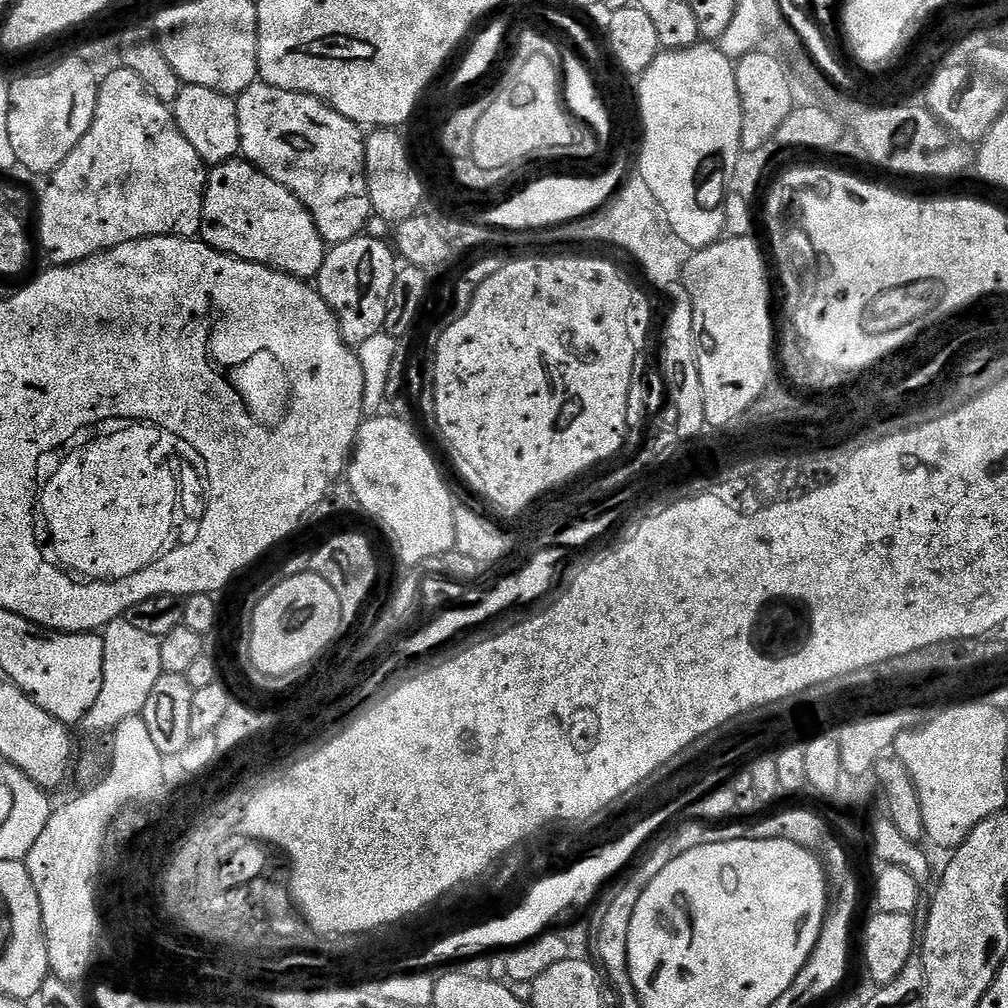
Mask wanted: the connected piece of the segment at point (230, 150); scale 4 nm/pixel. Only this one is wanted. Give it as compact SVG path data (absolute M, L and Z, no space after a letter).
M184 84L178 98L170 107L178 130L182 130L186 142L190 142L190 146L198 150L198 158L202 158L205 165L224 164L241 155L238 110L233 97L222 94L218 90L210 90L206 86Z

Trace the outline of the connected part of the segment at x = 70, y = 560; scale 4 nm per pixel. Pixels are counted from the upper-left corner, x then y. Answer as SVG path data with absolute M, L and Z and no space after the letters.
M132 428L132 432L120 432L120 436L112 436L112 440L100 440L100 444L92 444L92 448L76 452L76 456L72 456L72 460L60 468L60 476L48 484L44 508L48 508L48 520L52 520L56 552L60 552L60 560L64 560L64 564L48 564L48 568L52 568L52 572L60 572L68 584L76 584L76 588L96 588L96 584L124 584L124 580L132 580L132 576L140 576L140 572L156 568L156 564L148 564L148 560L160 552L168 524L172 524L172 472L168 472L168 464L160 464L160 460L156 460L156 444L160 444L160 432L148 432L148 428Z

